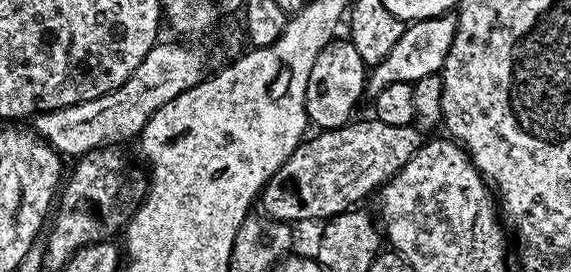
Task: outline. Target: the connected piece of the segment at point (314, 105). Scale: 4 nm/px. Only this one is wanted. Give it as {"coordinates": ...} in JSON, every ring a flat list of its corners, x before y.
{"coordinates":[[337,39,325,48,314,68,306,89,306,109,309,122,320,128,340,129,349,123,361,95,366,91,368,69,356,47,346,39]]}

